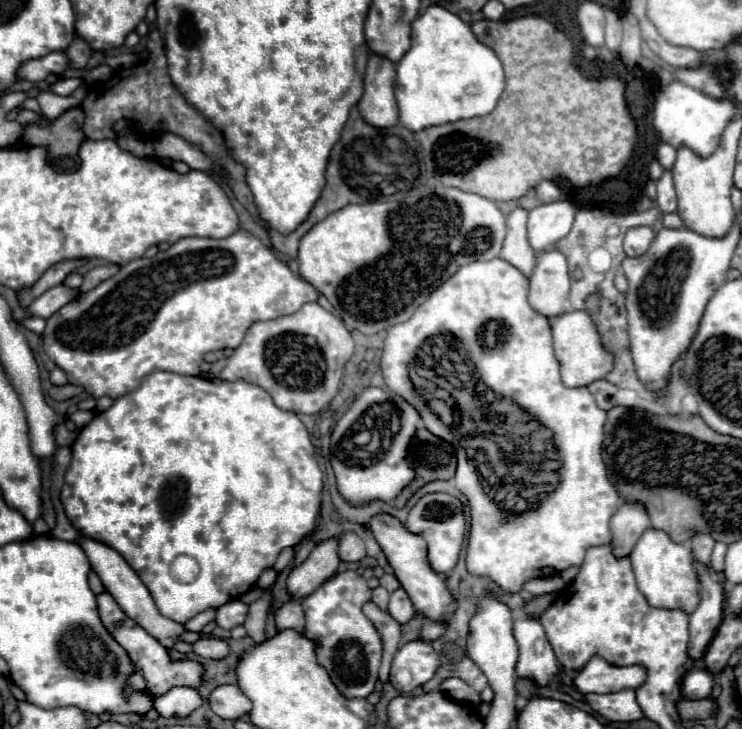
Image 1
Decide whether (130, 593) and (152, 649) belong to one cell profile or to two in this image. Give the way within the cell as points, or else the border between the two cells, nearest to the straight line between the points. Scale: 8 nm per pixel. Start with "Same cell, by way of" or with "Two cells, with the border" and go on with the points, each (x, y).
Two cells, with the border (106, 592), (115, 598), (121, 609), (135, 623), (141, 625), (144, 630), (147, 630), (147, 633), (155, 637), (168, 650)

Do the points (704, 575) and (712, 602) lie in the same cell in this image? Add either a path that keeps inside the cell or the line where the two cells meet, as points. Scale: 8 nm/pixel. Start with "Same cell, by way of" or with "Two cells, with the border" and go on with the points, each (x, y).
Same cell, by way of (715, 600)

